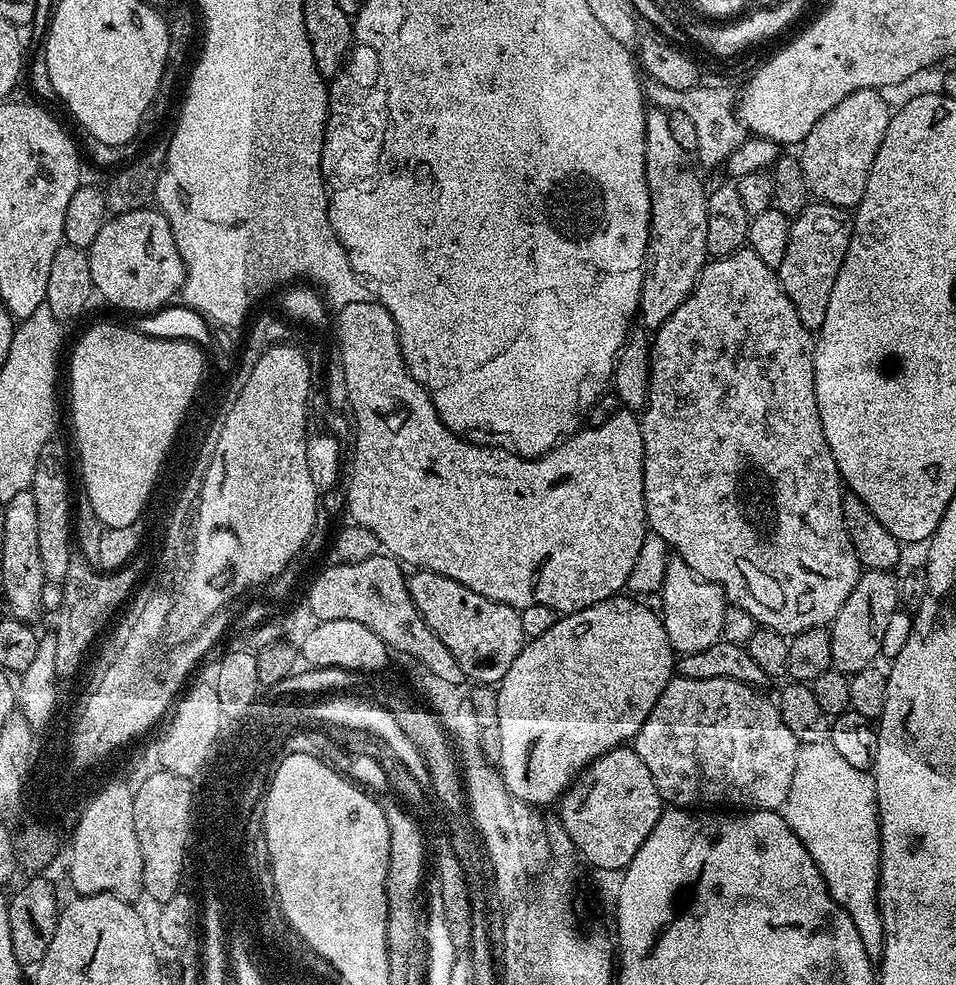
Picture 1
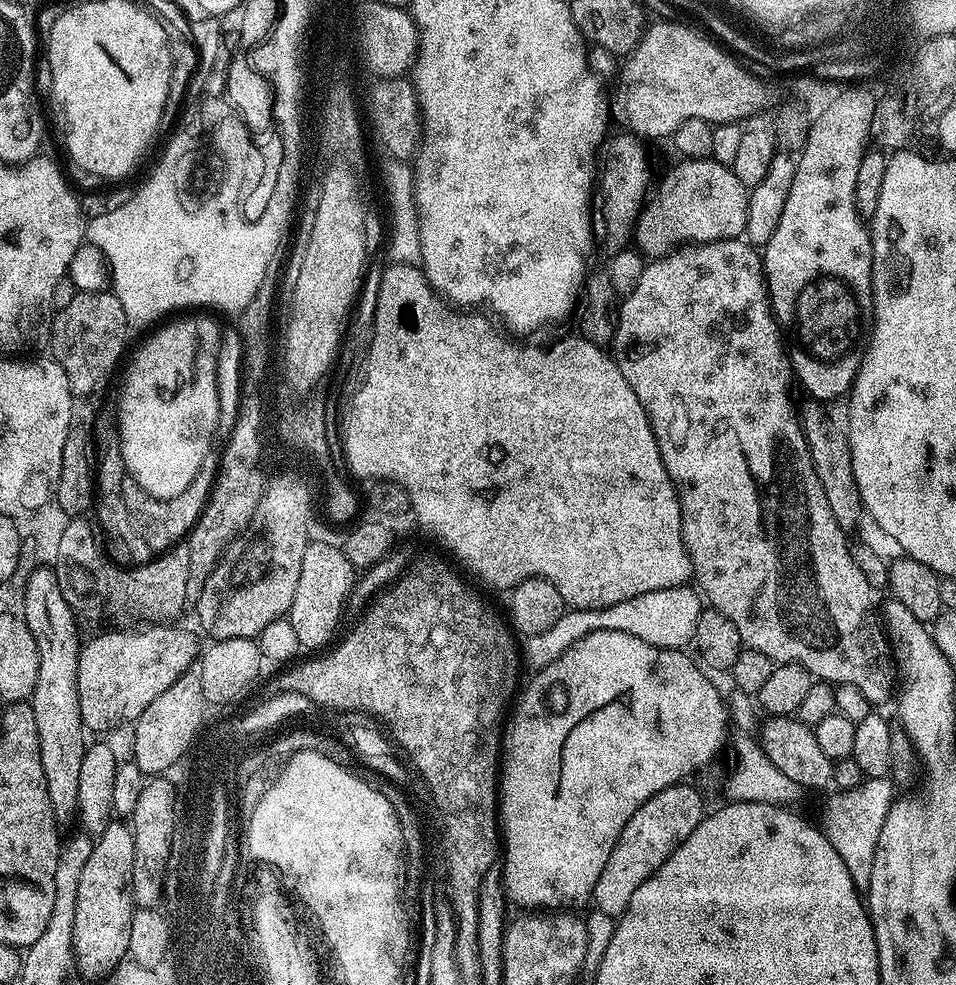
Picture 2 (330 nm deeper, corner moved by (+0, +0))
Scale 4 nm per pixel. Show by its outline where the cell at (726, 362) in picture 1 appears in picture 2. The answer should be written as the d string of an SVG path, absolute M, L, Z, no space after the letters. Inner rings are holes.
M744 238L708 240L705 244L689 242L683 246L677 246L673 248L671 252L653 259L651 262L645 263L642 282L638 282L638 286L634 288L629 296L623 297L622 303L619 305L618 315L616 317L614 349L615 348L614 359L617 366L622 370L622 378L626 378L626 382L630 382L630 390L634 390L634 394L638 394L638 402L642 402L642 406L646 410L648 421L654 430L654 438L658 442L658 450L662 454L662 462L666 466L666 470L670 474L673 484L676 485L676 493L680 495L682 542L686 546L686 554L692 563L695 587L702 593L703 599L707 601L711 607L718 609L722 614L726 614L726 618L730 618L730 622L734 622L734 626L742 638L744 647L762 650L762 654L766 654L766 658L770 658L773 662L806 666L806 670L817 681L827 682L833 686L838 684L858 686L858 690L862 690L862 694L866 694L866 698L874 706L880 706L880 704L886 703L891 696L893 699L894 689L898 684L898 673L892 659L892 645L888 643L887 635L879 623L864 624L864 619L867 618L868 611L872 608L874 589L870 586L870 583L867 582L866 575L859 568L858 562L855 561L853 549L850 546L848 549L849 537L838 526L838 522L834 522L834 513L830 510L830 502L826 502L826 490L822 490L822 482L818 480L818 474L816 473L814 462L812 461L810 450L808 449L808 442L804 437L804 430L800 425L798 404L797 401L792 401L792 384L794 388L792 362L788 358L788 349L785 341L782 339L782 329L780 325L776 323L775 316L772 315L772 301L768 299L768 282L764 279L764 261L761 253Z

